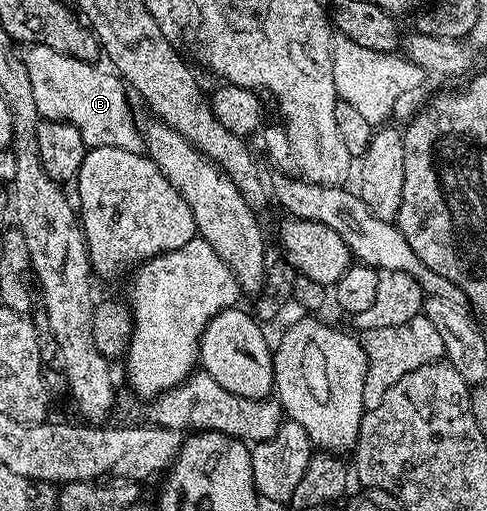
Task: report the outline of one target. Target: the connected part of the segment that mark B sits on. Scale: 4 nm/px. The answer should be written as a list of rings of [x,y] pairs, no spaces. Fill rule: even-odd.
[[[29,45],[26,50],[23,56],[31,79],[31,92],[35,94],[35,107],[44,120],[70,121],[79,127],[79,135],[83,135],[83,143],[89,149],[123,147],[135,153],[142,148],[139,125],[137,129],[133,109],[129,106],[130,94],[116,72],[100,69],[100,64],[91,61],[63,55],[46,45]]]

